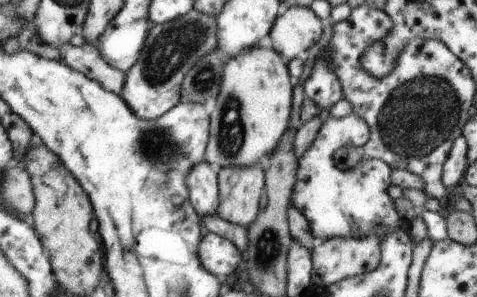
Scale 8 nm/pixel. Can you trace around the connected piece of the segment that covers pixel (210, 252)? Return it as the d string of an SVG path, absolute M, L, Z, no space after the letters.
M207 232L199 242L198 257L202 261L203 268L223 279L231 275L238 265L244 261L245 255L235 245L217 234Z

